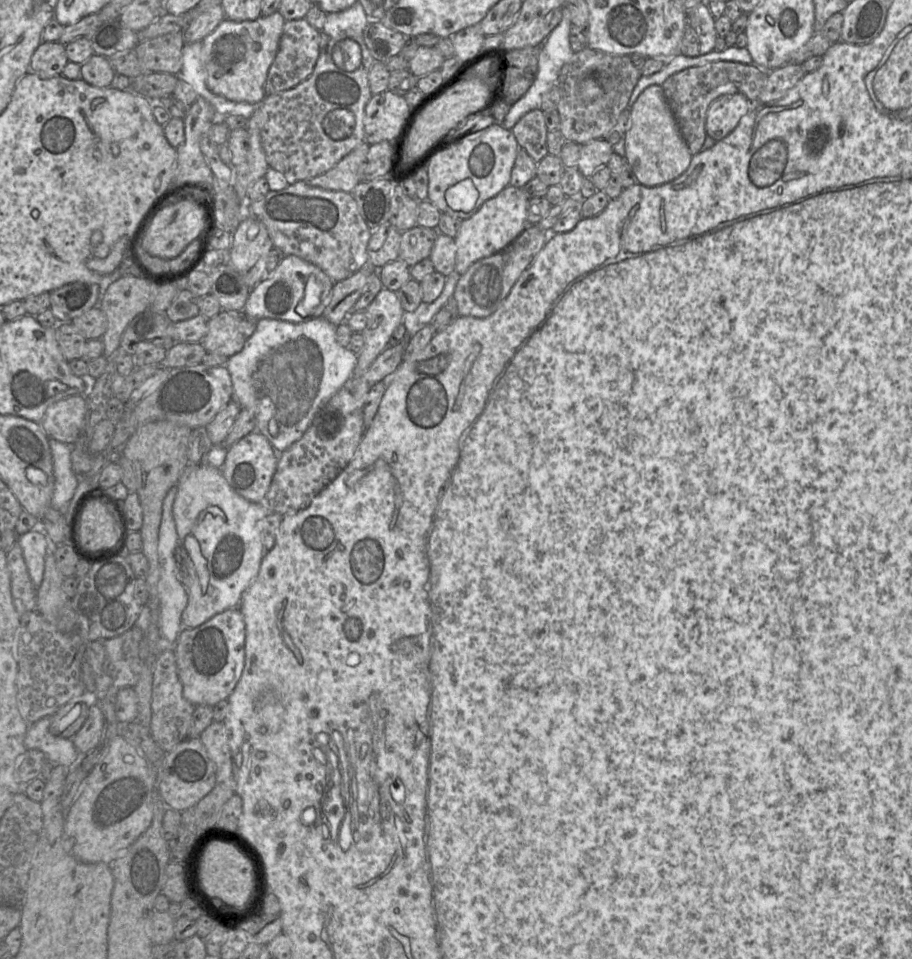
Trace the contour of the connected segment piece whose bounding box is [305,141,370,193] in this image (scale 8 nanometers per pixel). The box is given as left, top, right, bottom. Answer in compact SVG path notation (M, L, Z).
M366 141L357 146L333 168L327 172L305 180L307 184L331 191L351 193L360 182L359 173L369 152L370 144Z

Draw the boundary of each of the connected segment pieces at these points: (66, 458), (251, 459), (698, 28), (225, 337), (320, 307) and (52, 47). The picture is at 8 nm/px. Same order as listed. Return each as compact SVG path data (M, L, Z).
M53 438L49 439L49 445L54 473L52 506L61 513L65 513L79 483L79 477L72 469L72 447Z
M255 430L227 448L226 459L221 469L230 487L248 501L264 503L277 469L278 459L269 440Z
M706 2L687 10L680 53L697 57L714 51L717 39L715 20Z
M222 309L208 320L208 331L200 343L208 353L231 357L243 349L245 341L237 327L236 315Z
M287 255L274 271L251 289L243 310L258 320L272 318L293 323L307 322L323 316L334 284L319 267L298 256Z
M42 41L31 57L30 71L43 77L54 77L62 74L68 61L65 45L60 41Z

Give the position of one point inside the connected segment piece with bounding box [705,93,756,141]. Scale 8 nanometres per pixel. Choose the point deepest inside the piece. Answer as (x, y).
(723, 115)

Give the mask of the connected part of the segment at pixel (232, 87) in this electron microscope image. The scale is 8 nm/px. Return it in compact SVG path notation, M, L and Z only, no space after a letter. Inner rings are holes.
M279 11L268 16L261 15L255 20L225 18L202 40L208 88L230 101L259 105L266 97L265 82L278 51L285 21Z

